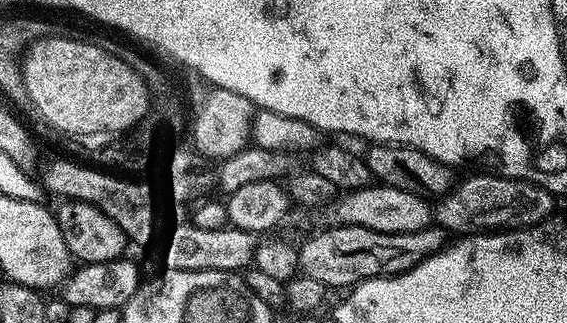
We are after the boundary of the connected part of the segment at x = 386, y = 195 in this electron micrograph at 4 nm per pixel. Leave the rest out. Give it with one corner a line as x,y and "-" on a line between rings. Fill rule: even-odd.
374,182
367,188
354,188
340,193
328,205
327,213
334,225
350,224
367,226
367,230
379,230
383,234
411,234
430,227
435,220
435,208
424,195
399,190
390,184

